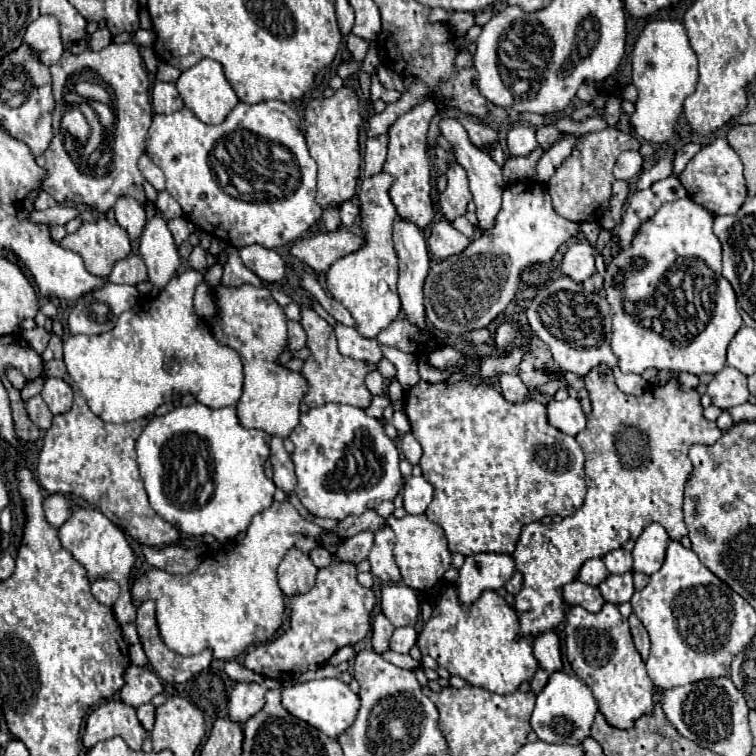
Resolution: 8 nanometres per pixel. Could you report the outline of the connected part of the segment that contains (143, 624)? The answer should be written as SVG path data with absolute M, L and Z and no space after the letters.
M143 601L139 605L135 623L137 623L137 633L139 633L139 639L141 639L141 645L147 653L147 657L149 657L149 663L153 665L153 671L163 681L185 683L195 673L209 667L209 663L213 661L211 649L205 649L199 655L183 657L183 655L171 651L163 643L163 639L159 635L157 619L155 619L155 601Z

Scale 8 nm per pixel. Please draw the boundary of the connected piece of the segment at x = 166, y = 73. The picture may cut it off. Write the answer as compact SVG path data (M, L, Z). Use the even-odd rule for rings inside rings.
M159 63L159 71L157 71L157 81L169 81L175 83L177 77L181 75L181 71L169 63Z

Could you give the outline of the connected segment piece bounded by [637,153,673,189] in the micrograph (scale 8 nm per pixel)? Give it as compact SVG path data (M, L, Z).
M665 153L663 157L659 157L659 159L653 163L653 167L651 167L649 171L641 173L641 177L639 177L639 181L637 181L637 189L645 189L645 187L649 187L651 183L669 177L671 173L673 173L673 153Z

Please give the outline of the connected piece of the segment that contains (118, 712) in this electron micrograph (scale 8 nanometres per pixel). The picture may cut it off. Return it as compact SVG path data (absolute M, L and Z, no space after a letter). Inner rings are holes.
M109 699L101 703L87 719L85 735L83 735L83 745L85 749L95 747L99 741L111 739L111 737L123 737L125 743L133 751L141 751L143 739L147 737L145 727L137 719L137 713L131 705L119 701L119 699Z

